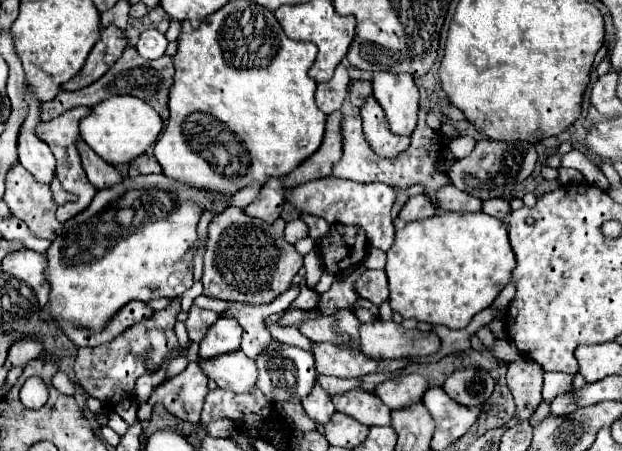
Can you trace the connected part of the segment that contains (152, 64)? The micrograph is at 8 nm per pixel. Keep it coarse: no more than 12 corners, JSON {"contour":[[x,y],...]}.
{"contour":[[126,47],[112,69],[80,91],[40,105],[40,119],[112,95],[134,95],[168,119],[172,57]]}

